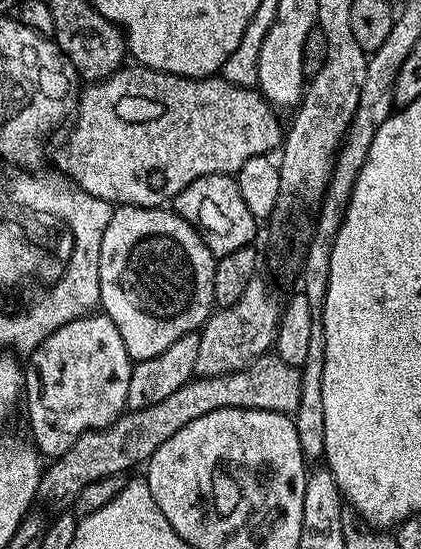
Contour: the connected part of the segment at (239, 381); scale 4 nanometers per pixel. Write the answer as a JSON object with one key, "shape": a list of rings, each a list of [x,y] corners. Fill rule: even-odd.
{"shape":[[[274,354],[259,356],[248,368],[236,372],[193,378],[181,386],[181,390],[169,394],[169,398],[157,402],[157,406],[145,406],[145,410],[136,412],[124,411],[108,428],[81,434],[81,438],[77,438],[65,454],[54,457],[42,469],[38,499],[47,504],[74,505],[86,484],[97,482],[97,478],[130,473],[130,468],[138,464],[139,467],[146,465],[154,452],[169,442],[181,426],[189,426],[193,418],[201,418],[201,414],[209,414],[213,410],[252,408],[293,414],[301,402],[302,378],[300,369],[289,366],[289,362],[281,362],[281,358]]]}

